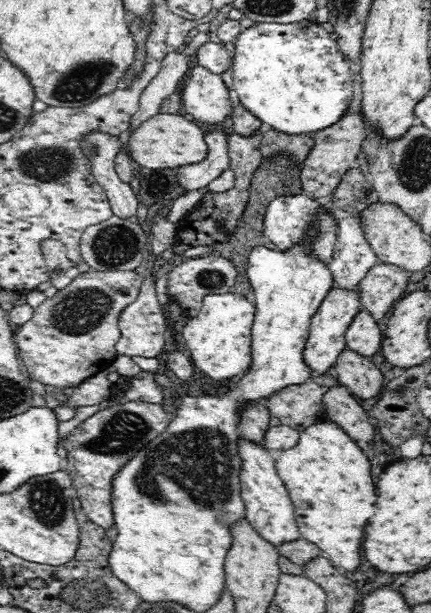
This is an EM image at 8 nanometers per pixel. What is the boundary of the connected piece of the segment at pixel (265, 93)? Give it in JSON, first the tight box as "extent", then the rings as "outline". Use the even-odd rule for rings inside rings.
{"extent":[232,18,360,135],"outline":[[[306,18],[298,23],[258,23],[246,28],[238,35],[235,42],[235,55],[232,63],[232,81],[236,98],[247,111],[250,111],[254,118],[260,120],[265,128],[274,129],[278,132],[285,132],[290,135],[316,134],[322,129],[327,129],[338,122],[344,115],[347,115],[352,105],[357,104],[360,97],[360,88],[358,81],[358,72],[355,70],[352,62],[340,52],[338,41],[332,40],[330,34],[319,24],[314,23]]]}

